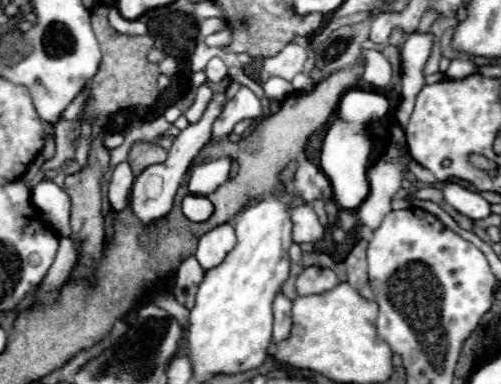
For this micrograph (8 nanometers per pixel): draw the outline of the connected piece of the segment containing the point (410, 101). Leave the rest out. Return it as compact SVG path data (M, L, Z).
M412 33L402 47L402 101L396 111L396 119L402 129L406 129L408 119L414 111L416 95L426 85L424 65L432 53L434 33Z

